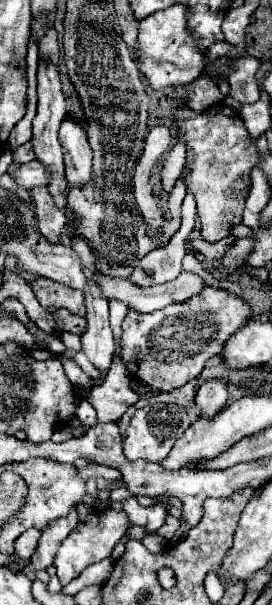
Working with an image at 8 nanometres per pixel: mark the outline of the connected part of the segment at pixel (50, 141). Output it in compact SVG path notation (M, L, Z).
M39 58L39 72L37 72L37 94L39 94L39 104L37 104L37 116L33 120L33 150L37 154L37 160L41 160L49 172L53 174L53 180L49 184L49 192L55 198L55 204L67 214L67 182L65 182L65 172L63 172L63 152L61 144L57 138L59 126L67 116L67 100L61 92L61 80L59 80L59 68L53 66L49 60Z

